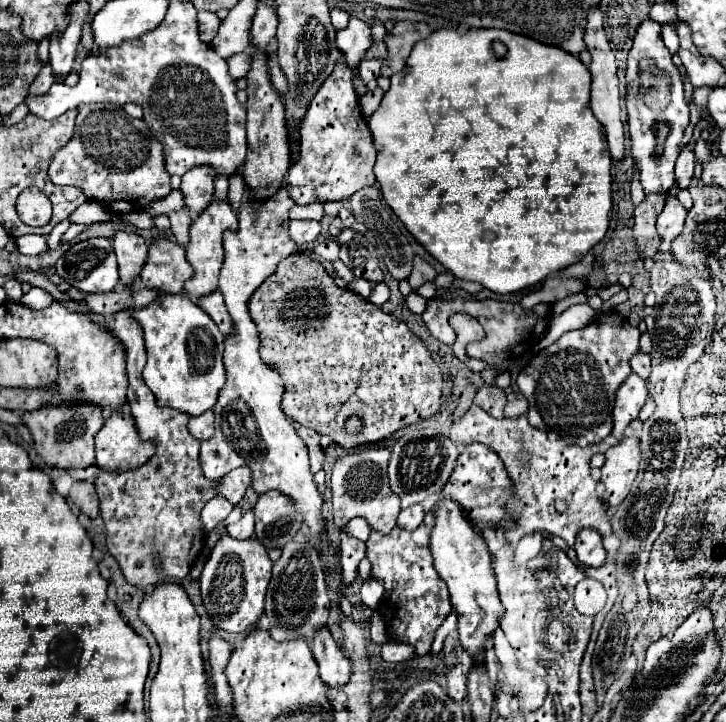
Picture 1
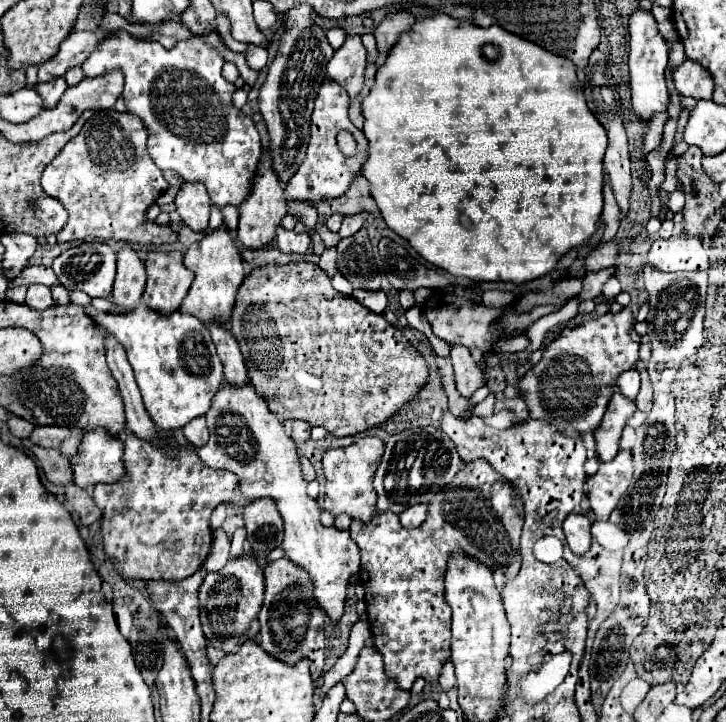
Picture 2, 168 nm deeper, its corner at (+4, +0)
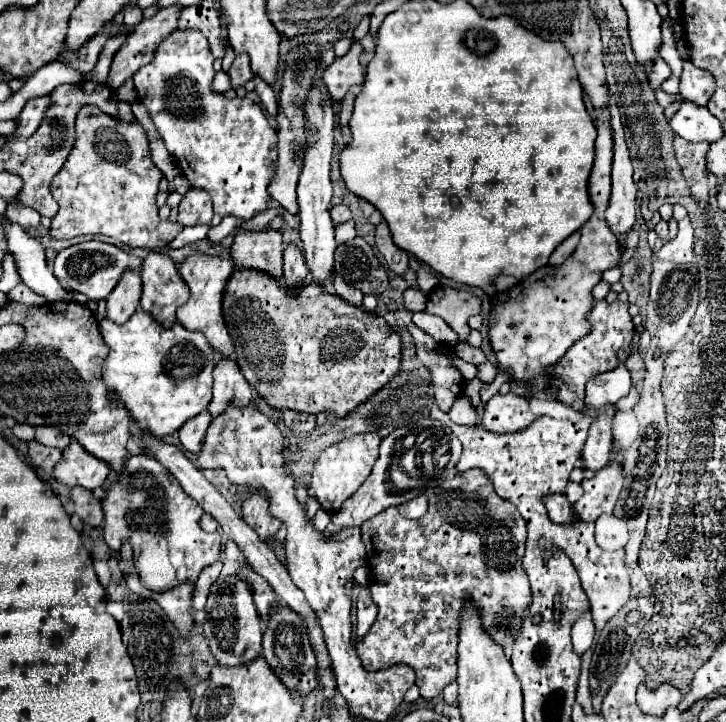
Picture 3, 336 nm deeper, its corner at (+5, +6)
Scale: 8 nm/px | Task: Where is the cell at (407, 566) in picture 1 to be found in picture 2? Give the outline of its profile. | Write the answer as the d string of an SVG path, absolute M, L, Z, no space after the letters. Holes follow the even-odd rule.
M473 460L465 464L463 470L457 472L453 482L437 492L433 502L429 504L427 520L413 530L401 526L397 514L381 512L371 522L351 522L351 538L357 542L361 550L361 570L359 582L365 588L365 604L367 604L367 620L371 626L371 634L375 640L377 652L381 652L385 662L385 674L393 678L399 688L411 690L415 678L423 676L427 682L437 680L443 662L449 656L449 640L451 640L451 608L443 600L443 574L445 562L451 552L467 552L479 562L503 570L505 578L513 578L519 572L521 556L519 556L519 536L523 528L523 498L501 474L493 472L487 460Z

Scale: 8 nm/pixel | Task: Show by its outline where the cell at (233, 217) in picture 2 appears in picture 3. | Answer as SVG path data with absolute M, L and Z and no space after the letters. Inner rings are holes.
M224 216L222 222L220 222L218 226L214 226L212 230L208 230L206 240L210 240L210 242L220 242L220 240L226 238L238 224L240 224L240 222L238 222L236 218L232 218L232 216Z

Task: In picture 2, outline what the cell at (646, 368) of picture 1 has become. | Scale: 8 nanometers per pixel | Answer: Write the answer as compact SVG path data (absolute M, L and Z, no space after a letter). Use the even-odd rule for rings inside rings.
M631 368L631 370L625 370L619 378L617 378L617 386L619 386L619 392L627 398L635 398L637 392L639 392L639 370Z

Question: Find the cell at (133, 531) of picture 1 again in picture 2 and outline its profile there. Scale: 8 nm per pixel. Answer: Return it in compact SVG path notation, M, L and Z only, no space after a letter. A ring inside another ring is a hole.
M127 432L123 458L127 474L113 484L95 484L93 490L93 500L103 510L101 532L105 554L113 562L115 572L131 580L181 580L191 576L205 562L211 548L209 516L213 508L227 504L237 490L237 476L233 472L205 468L195 448L173 444L169 434L161 434L161 440L141 440L133 432Z

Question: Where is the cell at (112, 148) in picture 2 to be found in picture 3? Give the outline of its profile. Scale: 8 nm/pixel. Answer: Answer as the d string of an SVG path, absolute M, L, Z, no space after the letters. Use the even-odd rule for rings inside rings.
M82 106L76 118L76 146L70 152L64 168L54 176L52 196L60 204L58 214L52 218L50 236L58 240L68 240L84 234L106 234L120 240L126 246L140 246L151 250L161 249L168 245L182 231L178 222L160 220L156 194L162 180L162 172L154 166L150 158L150 146L144 128L134 122L122 122L108 114L102 114L96 106Z

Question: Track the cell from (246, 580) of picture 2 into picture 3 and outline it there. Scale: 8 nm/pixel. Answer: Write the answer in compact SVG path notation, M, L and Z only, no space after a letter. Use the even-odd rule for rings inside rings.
M236 576L218 578L212 586L212 592L206 602L206 620L204 634L210 642L210 650L218 664L222 666L240 666L260 658L262 646L262 622L256 614L256 606L252 602L252 590L244 584L244 580Z

